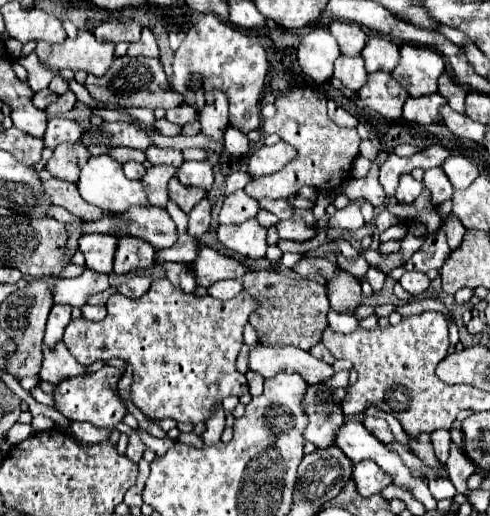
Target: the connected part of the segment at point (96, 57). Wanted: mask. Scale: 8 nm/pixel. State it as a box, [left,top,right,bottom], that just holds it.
[37,30,113,76]

